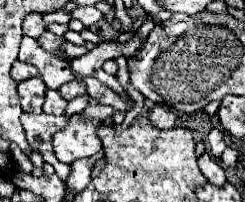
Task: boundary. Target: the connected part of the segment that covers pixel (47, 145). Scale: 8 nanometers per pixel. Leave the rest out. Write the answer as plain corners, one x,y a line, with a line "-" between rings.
23,114
21,116
21,124
25,128
25,134
27,134
27,142
31,144
31,148
35,148
37,152
41,152
43,160
49,162
57,176
61,180
67,180
69,176
69,166
67,164
61,164
57,158
55,158
55,152
53,152
53,146
51,146
51,138
55,132
59,132
67,122
69,122
71,116
63,114
63,116
49,116
49,114

